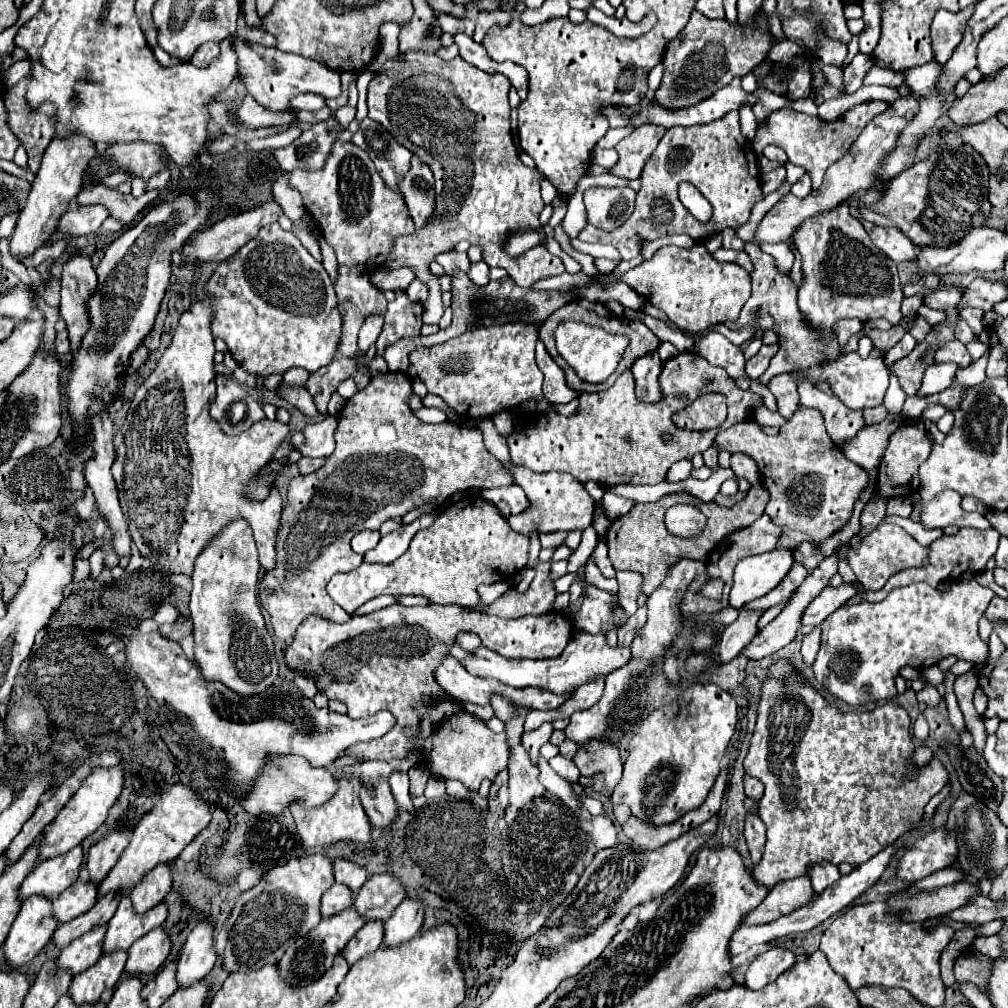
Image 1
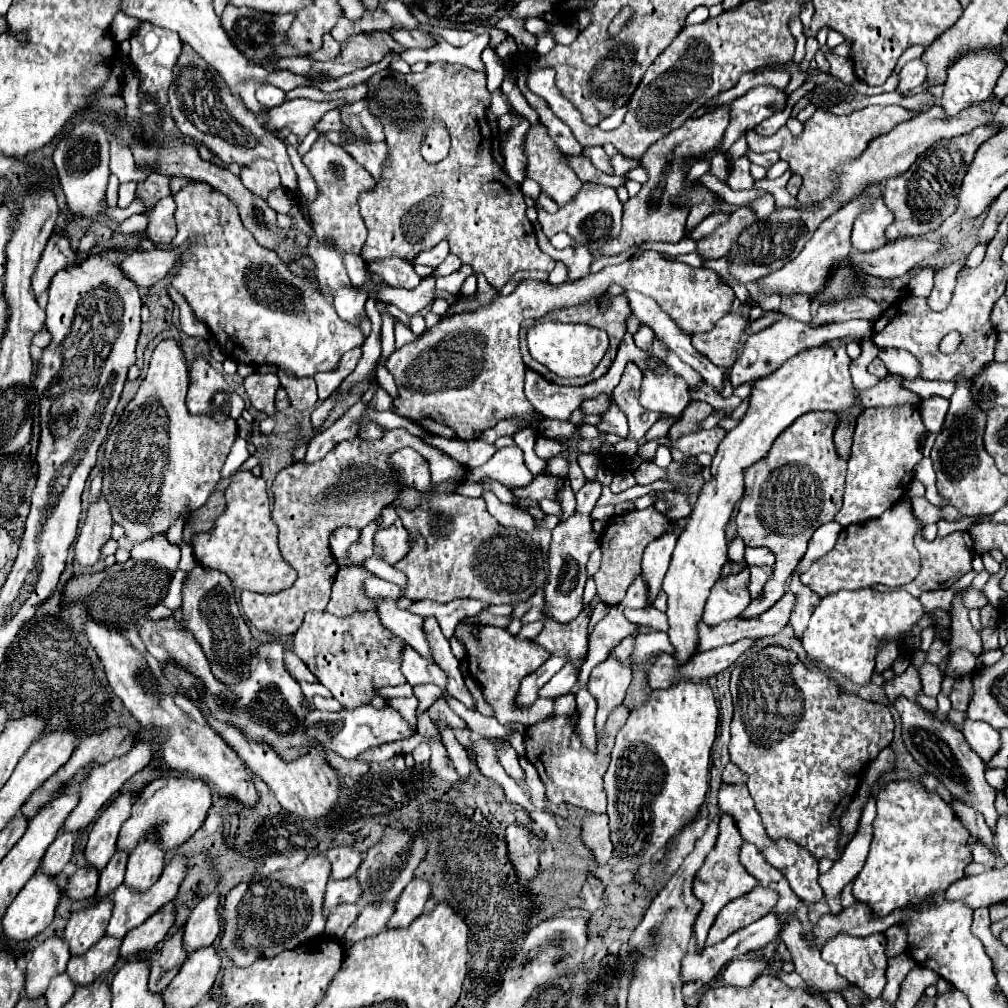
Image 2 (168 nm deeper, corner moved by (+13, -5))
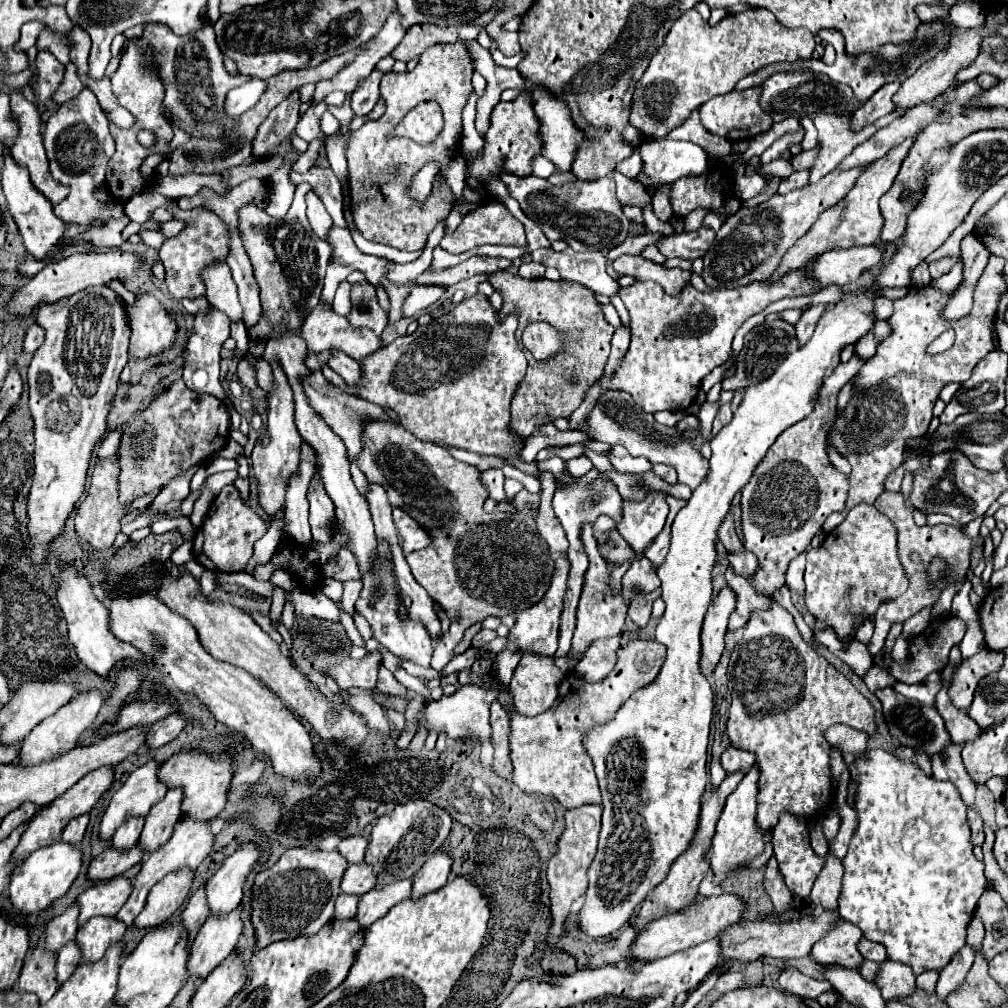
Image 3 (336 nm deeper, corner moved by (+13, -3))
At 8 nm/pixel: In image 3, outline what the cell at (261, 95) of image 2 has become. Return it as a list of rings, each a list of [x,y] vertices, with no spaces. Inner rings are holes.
[[[250,79],[246,85],[236,87],[228,93],[226,113],[232,117],[240,117],[248,109],[252,109],[264,93],[266,93],[266,81],[264,79]]]

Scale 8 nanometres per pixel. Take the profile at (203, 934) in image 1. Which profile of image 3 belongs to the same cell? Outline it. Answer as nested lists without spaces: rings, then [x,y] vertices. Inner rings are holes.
[[[256,843],[242,845],[234,855],[224,861],[224,865],[206,883],[206,903],[210,915],[226,917],[238,907],[242,899],[244,879],[254,869],[260,851],[262,849]]]

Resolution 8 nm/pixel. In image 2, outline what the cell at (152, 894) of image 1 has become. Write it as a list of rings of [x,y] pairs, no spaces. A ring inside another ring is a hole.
[[[150,833],[130,853],[124,883],[132,889],[146,891],[160,877],[160,873],[164,869],[164,857],[166,857],[166,853],[160,847],[156,833]]]

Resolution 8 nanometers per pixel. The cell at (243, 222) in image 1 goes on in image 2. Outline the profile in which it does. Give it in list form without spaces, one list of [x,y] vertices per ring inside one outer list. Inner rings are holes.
[[[150,249],[150,251],[132,251],[118,265],[122,273],[132,279],[138,287],[152,287],[156,281],[166,277],[174,269],[174,263],[180,259],[176,249]]]

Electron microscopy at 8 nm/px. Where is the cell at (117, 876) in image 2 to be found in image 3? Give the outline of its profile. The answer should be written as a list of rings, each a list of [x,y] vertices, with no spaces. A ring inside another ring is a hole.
[[[128,819],[114,835],[112,839],[112,847],[118,849],[118,851],[128,851],[132,849],[136,843],[138,843],[138,837],[140,837],[140,831],[142,831],[142,825],[144,825],[144,819]]]

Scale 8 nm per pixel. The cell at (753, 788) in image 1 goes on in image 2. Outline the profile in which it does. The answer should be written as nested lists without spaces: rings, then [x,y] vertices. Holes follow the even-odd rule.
[[[728,763],[722,771],[722,781],[728,781],[728,783],[746,783],[748,775],[744,775],[734,763]]]

